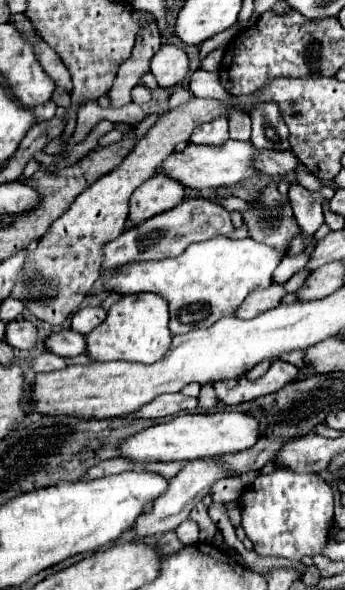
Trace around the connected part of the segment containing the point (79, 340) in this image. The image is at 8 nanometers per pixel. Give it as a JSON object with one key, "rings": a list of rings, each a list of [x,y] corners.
{"rings":[[[72,329],[58,331],[58,333],[52,333],[48,337],[46,347],[48,347],[48,351],[68,359],[68,357],[76,357],[76,355],[86,353],[86,337],[72,331]]]}

